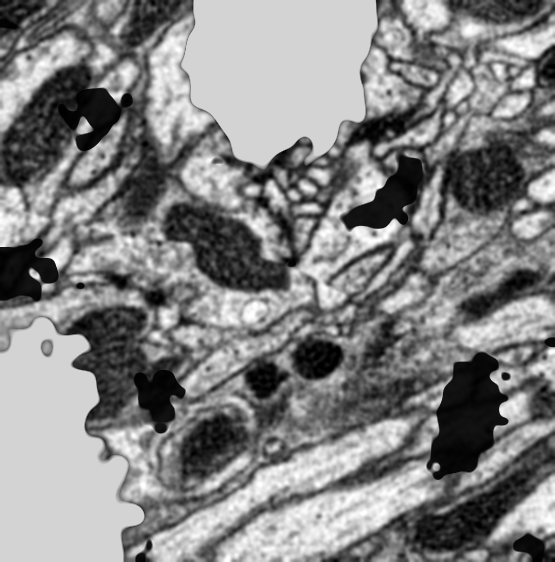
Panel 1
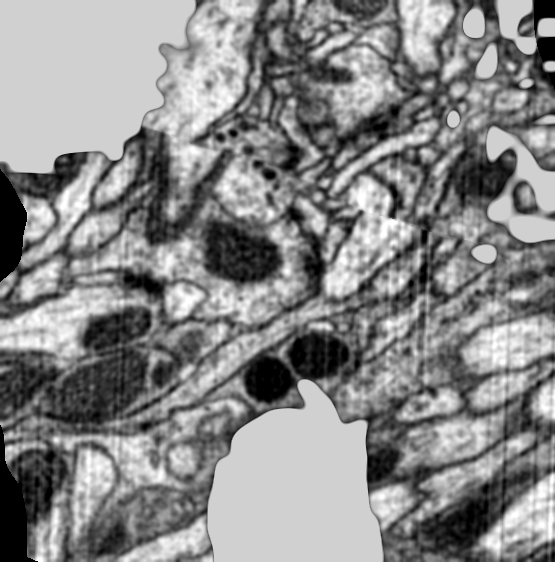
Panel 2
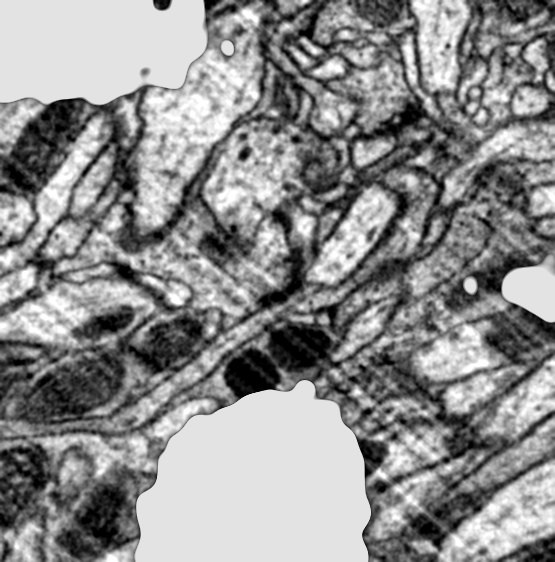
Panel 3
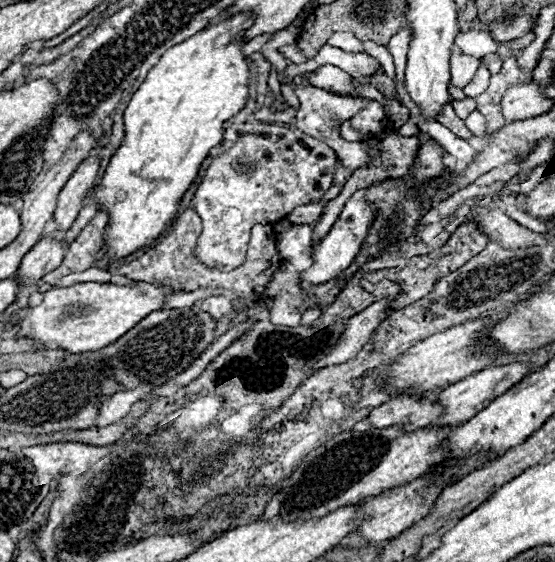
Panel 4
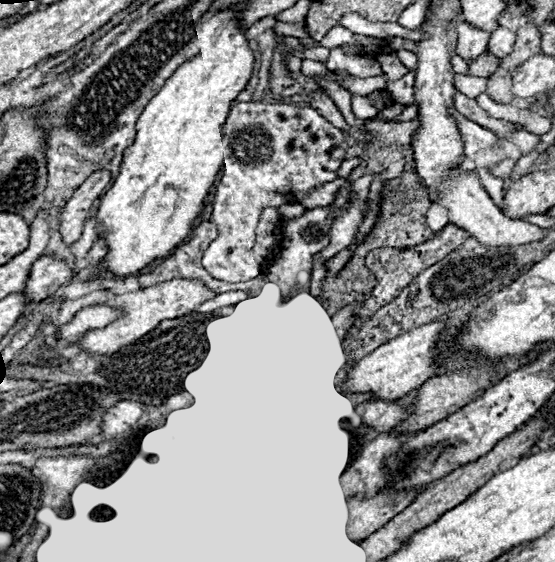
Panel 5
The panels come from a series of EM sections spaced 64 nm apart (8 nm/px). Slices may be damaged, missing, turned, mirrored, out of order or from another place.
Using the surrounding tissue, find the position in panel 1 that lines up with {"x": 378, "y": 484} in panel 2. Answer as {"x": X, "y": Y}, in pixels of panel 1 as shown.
{"x": 375, "y": 483}

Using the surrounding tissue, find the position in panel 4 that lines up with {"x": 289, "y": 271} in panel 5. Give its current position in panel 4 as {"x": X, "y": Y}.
{"x": 281, "y": 291}

